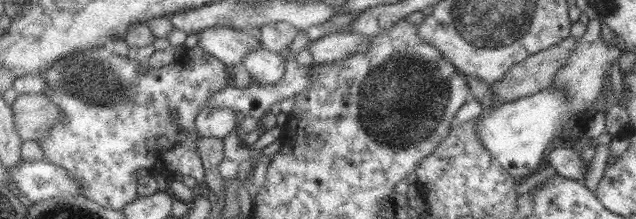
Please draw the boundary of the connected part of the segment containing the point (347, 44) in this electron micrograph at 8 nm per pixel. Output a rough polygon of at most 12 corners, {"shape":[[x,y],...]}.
{"shape":[[334,31],[308,42],[313,63],[362,50],[370,36]]}

